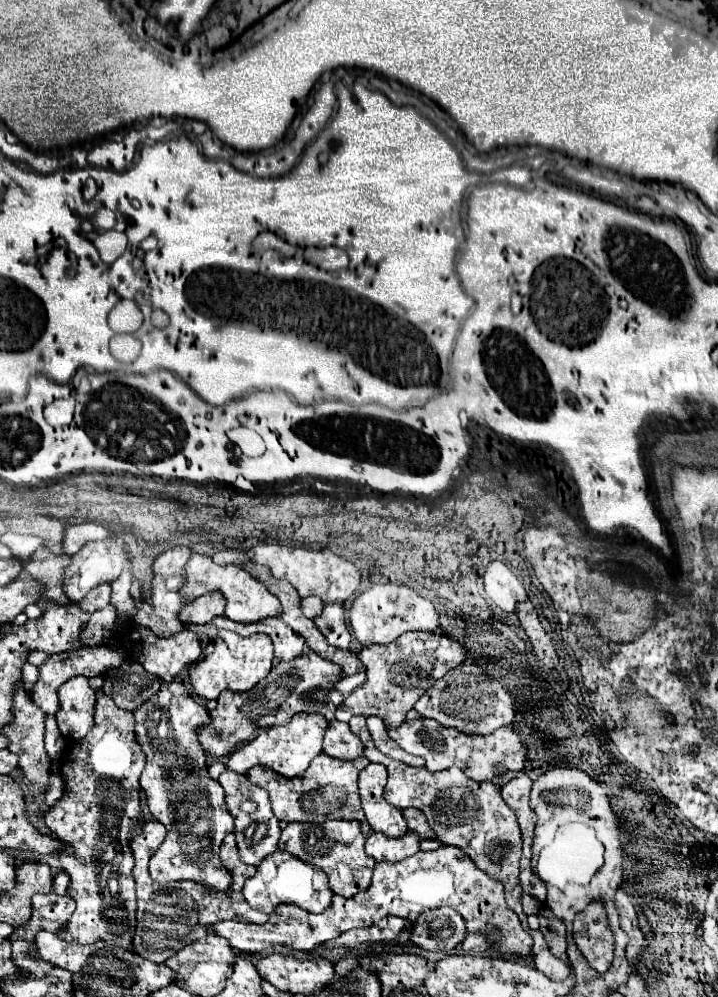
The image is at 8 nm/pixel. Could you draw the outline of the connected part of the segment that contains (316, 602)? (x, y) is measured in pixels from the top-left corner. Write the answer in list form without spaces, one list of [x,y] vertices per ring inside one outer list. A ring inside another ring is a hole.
[[[307,597],[307,599],[303,599],[303,613],[305,613],[305,617],[309,617],[309,619],[319,617],[319,613],[321,613],[323,607],[325,607],[325,605],[323,605],[323,601],[321,601],[319,597]]]

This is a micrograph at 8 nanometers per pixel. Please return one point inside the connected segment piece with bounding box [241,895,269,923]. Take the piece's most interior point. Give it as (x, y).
(250, 915)

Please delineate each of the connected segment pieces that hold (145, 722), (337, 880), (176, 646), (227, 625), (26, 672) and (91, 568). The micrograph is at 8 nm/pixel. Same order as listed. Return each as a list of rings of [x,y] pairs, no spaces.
[[[175,681],[163,683],[161,691],[135,711],[135,735],[143,747],[143,753],[147,755],[147,763],[141,773],[141,789],[147,797],[151,815],[167,829],[165,841],[149,861],[149,873],[159,883],[191,879],[225,891],[231,885],[231,873],[219,861],[219,845],[227,833],[233,833],[233,817],[225,807],[221,785],[207,773],[205,751],[201,745],[197,745],[197,729],[201,729],[201,725],[209,725],[209,713],[185,691],[181,683]]]
[[[325,821],[325,823],[287,823],[281,829],[281,837],[279,837],[279,851],[287,851],[291,855],[295,855],[301,861],[307,861],[311,865],[317,865],[319,869],[323,869],[329,877],[329,887],[333,893],[341,895],[341,897],[353,897],[359,891],[365,891],[369,887],[371,881],[371,873],[375,867],[375,861],[371,857],[365,855],[365,835],[359,829],[359,821]]]
[[[135,627],[131,631],[131,651],[133,659],[157,677],[175,677],[201,657],[199,637],[191,629],[181,629],[173,637],[157,637],[151,629]]]
[[[221,615],[221,617],[215,617],[213,623],[219,629],[229,629],[241,637],[255,635],[255,633],[269,635],[273,641],[273,647],[275,647],[275,657],[281,661],[291,661],[305,651],[305,641],[281,619],[265,619],[265,621],[257,621],[257,623],[247,625],[247,623],[231,621],[225,615]]]
[[[27,663],[25,667],[21,667],[21,675],[23,675],[23,683],[25,683],[25,689],[27,689],[27,693],[31,693],[31,687],[33,687],[33,683],[37,681],[37,667]]]
[[[111,539],[111,541],[89,541],[79,553],[73,555],[71,567],[65,569],[63,573],[63,589],[71,601],[81,601],[93,587],[99,583],[111,583],[113,579],[119,577],[123,563],[129,559],[127,545],[121,539]]]

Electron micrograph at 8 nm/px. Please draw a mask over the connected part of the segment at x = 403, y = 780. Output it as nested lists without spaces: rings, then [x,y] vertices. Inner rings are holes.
[[[353,717],[349,721],[349,727],[353,729],[353,733],[357,737],[361,737],[361,743],[365,745],[365,757],[371,763],[381,763],[387,767],[389,771],[389,779],[385,785],[385,799],[397,807],[415,807],[419,811],[425,813],[427,823],[433,827],[433,831],[437,833],[437,841],[443,845],[455,845],[459,847],[463,853],[467,853],[473,863],[487,873],[489,877],[501,881],[505,885],[505,899],[507,905],[519,915],[521,925],[531,933],[533,937],[533,965],[537,971],[541,971],[543,975],[547,975],[553,981],[563,981],[569,975],[569,969],[563,961],[559,961],[557,957],[551,955],[551,951],[547,949],[547,943],[541,935],[541,931],[531,931],[527,925],[527,915],[521,907],[521,893],[523,889],[519,887],[519,859],[521,859],[521,833],[519,833],[519,823],[515,813],[505,805],[505,801],[501,799],[499,787],[493,785],[491,781],[483,781],[477,783],[473,779],[469,779],[461,769],[451,767],[439,773],[429,773],[427,769],[417,769],[395,761],[391,757],[387,757],[385,753],[381,753],[375,745],[373,739],[365,727],[365,717]]]

